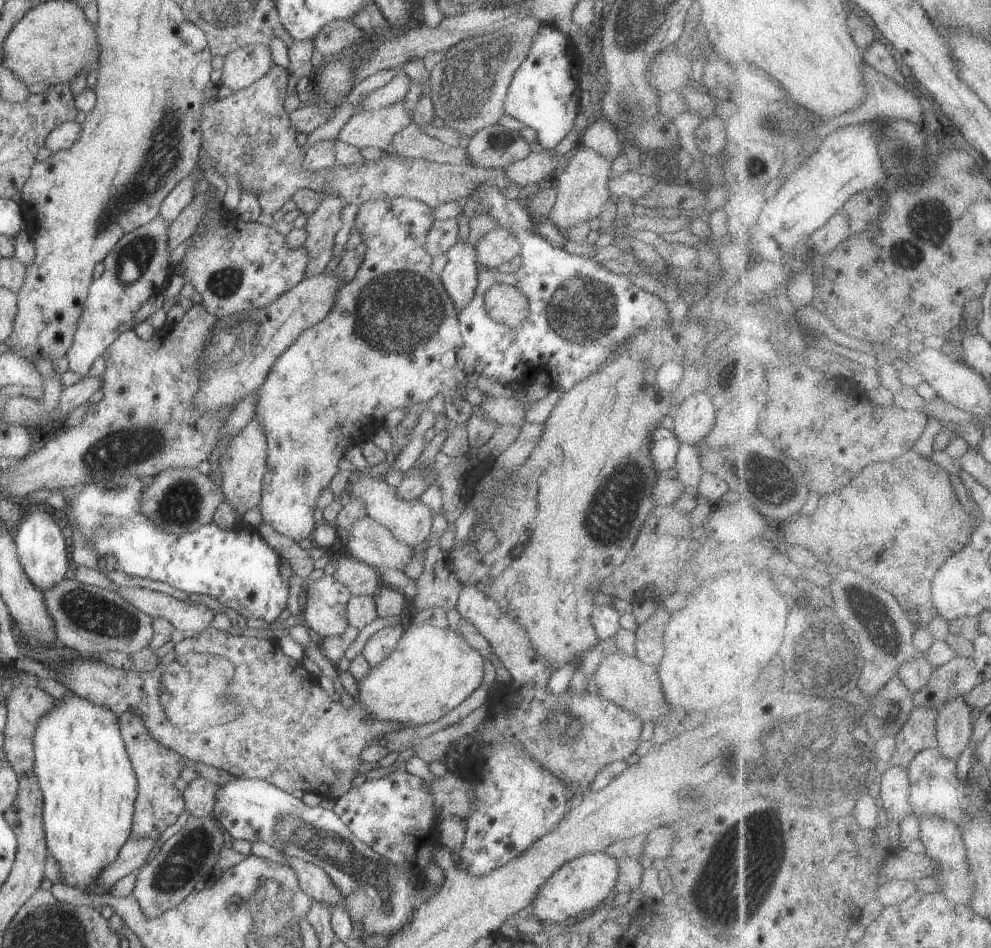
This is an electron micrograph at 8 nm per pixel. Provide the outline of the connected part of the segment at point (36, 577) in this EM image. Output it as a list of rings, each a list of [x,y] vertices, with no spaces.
[[[46,503],[31,504],[23,506],[23,517],[16,528],[15,541],[18,553],[18,562],[22,570],[41,593],[54,588],[66,578],[68,570],[68,548],[66,538],[57,522],[57,514],[49,508]]]

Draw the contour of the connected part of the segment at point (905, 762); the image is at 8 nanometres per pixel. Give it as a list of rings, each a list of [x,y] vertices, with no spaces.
[[[916,708],[908,724],[900,731],[897,752],[892,758],[893,766],[902,766],[908,772],[920,752],[928,749],[940,749],[938,718],[940,709],[934,712],[928,708]]]

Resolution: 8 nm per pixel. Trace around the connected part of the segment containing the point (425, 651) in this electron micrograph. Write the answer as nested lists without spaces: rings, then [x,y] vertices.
[[[428,624],[412,625],[403,631],[394,652],[390,652],[378,666],[370,668],[364,680],[357,681],[355,700],[372,718],[398,724],[427,725],[438,722],[450,710],[460,706],[480,686],[484,675],[482,653],[469,645],[458,631]]]

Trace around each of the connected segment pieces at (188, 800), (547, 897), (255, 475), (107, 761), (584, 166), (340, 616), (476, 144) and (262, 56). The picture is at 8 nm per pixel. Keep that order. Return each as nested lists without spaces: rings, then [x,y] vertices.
[[[194,778],[182,792],[185,810],[190,816],[196,818],[212,816],[213,806],[216,804],[216,792],[219,789],[220,785],[214,783],[211,779]]]
[[[590,853],[563,864],[543,884],[531,903],[532,914],[551,929],[581,912],[598,910],[614,887],[619,887],[619,861],[604,853]]]
[[[254,420],[230,440],[230,444],[219,454],[221,459],[219,468],[222,470],[222,489],[225,501],[234,507],[234,510],[241,517],[251,510],[259,506],[262,494],[263,476],[266,474],[266,458],[268,442],[266,442],[266,434],[262,432],[262,427],[258,424],[258,420]]]
[[[70,691],[68,696],[64,696],[62,700],[54,703],[54,708],[42,716],[38,720],[38,728],[34,733],[34,772],[40,784],[43,798],[43,829],[45,841],[49,856],[60,864],[60,872],[64,877],[66,886],[70,888],[78,888],[82,892],[90,892],[89,886],[98,883],[98,874],[104,872],[106,866],[110,866],[122,848],[122,845],[130,838],[132,834],[133,812],[135,808],[135,800],[137,797],[137,776],[134,772],[132,763],[125,749],[125,742],[122,740],[120,732],[119,716],[110,712],[110,708],[106,706],[98,706],[92,704],[89,700],[84,700],[75,692]]]
[[[579,146],[574,156],[567,162],[562,174],[553,176],[554,186],[558,189],[556,202],[543,220],[549,221],[561,231],[577,226],[579,222],[597,221],[611,196],[609,180],[613,175],[612,161],[613,159],[608,156],[600,156],[600,152],[594,152],[590,146]]]
[[[320,573],[313,576],[303,591],[306,600],[302,622],[313,635],[340,635],[349,627],[346,606],[352,594],[346,585],[333,575]]]
[[[503,123],[485,127],[480,132],[476,132],[465,146],[472,165],[485,169],[504,169],[509,164],[524,160],[531,153],[530,144],[520,136],[520,133],[511,131]]]
[[[265,42],[243,45],[225,56],[219,86],[236,92],[260,80],[270,68],[270,47]]]

